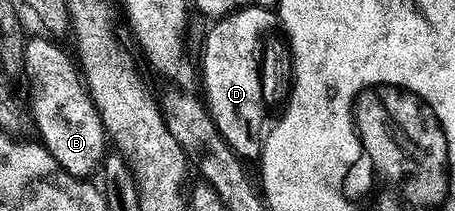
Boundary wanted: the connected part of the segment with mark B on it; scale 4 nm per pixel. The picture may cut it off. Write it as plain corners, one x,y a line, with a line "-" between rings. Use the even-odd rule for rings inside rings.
41,37
30,38
25,45
25,71
32,85
37,87
35,99
33,103
31,102
31,110
40,142
66,173
82,179
90,178
90,174
102,166
107,155
108,134
74,58
71,55
70,58
65,50
51,43
50,38

